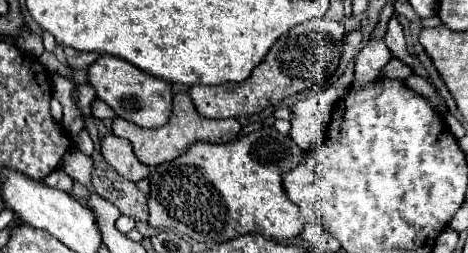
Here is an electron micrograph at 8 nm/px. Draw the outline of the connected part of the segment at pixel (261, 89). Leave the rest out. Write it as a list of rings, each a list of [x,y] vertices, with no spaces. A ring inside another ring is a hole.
[[[321,18],[303,22],[291,28],[285,36],[281,36],[271,46],[265,60],[241,84],[221,84],[221,86],[197,84],[197,86],[191,86],[189,96],[193,104],[197,106],[197,112],[205,118],[219,120],[219,118],[237,118],[243,114],[261,112],[279,96],[287,98],[313,84],[325,82],[339,64],[343,36],[345,36],[345,28],[341,22],[331,22],[331,20],[321,20]],[[323,26],[325,26],[325,36],[323,36]]]

